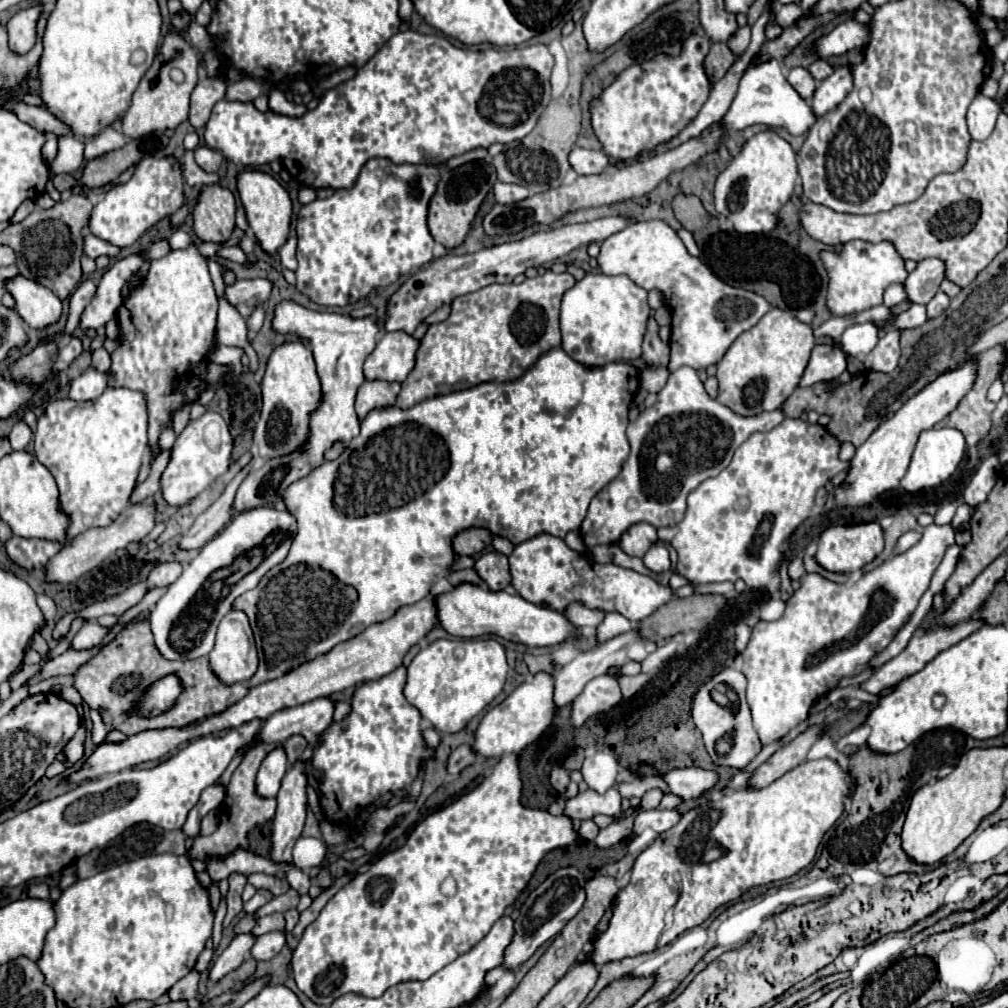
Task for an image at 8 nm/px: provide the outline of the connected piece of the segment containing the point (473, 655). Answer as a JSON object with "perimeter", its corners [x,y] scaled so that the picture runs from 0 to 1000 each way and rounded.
{"perimeter":[[[436,634],[422,644],[418,644],[408,660],[404,662],[402,691],[412,699],[418,709],[438,727],[453,727],[463,721],[463,717],[475,709],[497,686],[503,674],[501,644],[491,634]]]}

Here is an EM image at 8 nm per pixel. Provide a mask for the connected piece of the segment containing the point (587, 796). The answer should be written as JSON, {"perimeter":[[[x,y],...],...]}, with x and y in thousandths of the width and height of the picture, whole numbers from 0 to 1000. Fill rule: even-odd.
{"perimeter":[[[582,783],[582,785],[572,787],[570,791],[563,793],[559,807],[566,814],[574,814],[574,807],[580,813],[588,813],[590,809],[610,811],[616,807],[616,789],[612,783],[604,783],[600,787],[592,787],[588,783]]]}

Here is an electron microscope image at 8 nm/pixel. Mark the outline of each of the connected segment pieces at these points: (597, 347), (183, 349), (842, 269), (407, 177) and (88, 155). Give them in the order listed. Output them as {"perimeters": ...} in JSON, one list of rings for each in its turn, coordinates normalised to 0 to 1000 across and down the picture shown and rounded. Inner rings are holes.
{"perimeters":[[[[582,269],[578,277],[570,279],[566,287],[561,289],[557,297],[557,332],[559,340],[557,346],[570,356],[572,360],[578,360],[582,364],[598,364],[606,358],[626,358],[636,354],[636,338],[642,324],[644,314],[644,303],[642,303],[642,289],[638,289],[634,283],[630,283],[622,273],[604,275],[598,271]]],[[[186,245],[186,247],[182,247],[182,249],[168,249],[168,253],[164,253],[164,255],[160,255],[160,257],[156,257],[156,259],[152,259],[152,261],[150,261],[150,267],[148,267],[148,273],[146,273],[146,277],[144,277],[144,283],[142,283],[142,285],[140,285],[140,287],[138,287],[138,289],[132,289],[132,291],[130,291],[130,293],[128,293],[128,295],[126,295],[126,299],[124,299],[124,301],[122,301],[122,303],[120,303],[120,305],[118,305],[118,311],[116,311],[116,316],[118,316],[118,322],[120,322],[120,332],[122,332],[122,340],[120,340],[120,344],[118,344],[118,346],[116,346],[116,348],[114,348],[114,350],[110,350],[110,356],[112,356],[112,362],[110,362],[110,370],[112,370],[112,376],[110,376],[110,378],[108,378],[108,382],[116,382],[116,384],[128,384],[128,386],[136,386],[136,388],[142,388],[142,390],[144,390],[144,394],[146,394],[146,404],[148,404],[148,441],[152,441],[152,443],[154,443],[154,439],[156,439],[156,434],[158,434],[158,428],[160,428],[160,424],[162,424],[162,422],[164,422],[164,420],[166,420],[166,422],[168,422],[168,420],[170,420],[170,412],[172,412],[172,408],[174,408],[174,406],[178,406],[178,404],[180,404],[180,402],[182,402],[182,400],[186,400],[186,398],[193,398],[193,396],[195,396],[195,394],[197,394],[197,392],[199,392],[199,390],[201,390],[201,388],[203,388],[203,380],[201,380],[201,378],[199,378],[199,376],[195,376],[195,374],[186,374],[186,372],[184,372],[184,370],[186,370],[186,368],[188,368],[188,362],[189,362],[189,360],[197,360],[197,358],[203,358],[203,356],[205,356],[205,354],[207,354],[207,350],[209,350],[209,346],[211,346],[211,344],[213,344],[213,318],[215,318],[215,295],[213,295],[213,287],[211,287],[211,279],[209,279],[209,275],[207,275],[207,269],[205,269],[205,261],[203,261],[203,257],[201,257],[201,255],[199,255],[199,253],[197,253],[197,249],[195,249],[195,247],[193,247],[193,245]],[[178,372],[184,372],[184,374],[182,374],[182,376],[180,376],[180,378],[178,378],[178,382],[176,382],[176,384],[172,384],[172,378],[174,378],[174,374],[178,374]]],[[[844,239],[838,241],[832,251],[816,249],[814,251],[816,263],[822,269],[822,291],[820,291],[820,305],[826,313],[836,314],[844,311],[852,311],[856,307],[864,307],[876,301],[876,289],[886,281],[896,281],[900,277],[898,259],[892,257],[888,245],[884,241],[860,241],[860,239]]],[[[368,158],[368,160],[364,160],[360,170],[356,172],[356,178],[354,178],[352,186],[336,188],[324,197],[313,197],[311,201],[301,203],[297,213],[295,213],[295,237],[297,237],[295,259],[297,259],[297,265],[293,269],[293,273],[295,273],[295,283],[293,285],[314,303],[342,305],[342,303],[350,303],[356,297],[364,295],[374,285],[382,285],[386,281],[392,281],[396,275],[402,275],[402,273],[408,273],[408,271],[416,269],[418,263],[422,263],[430,257],[430,241],[432,239],[428,237],[428,231],[424,229],[424,201],[426,201],[428,193],[432,191],[432,182],[434,180],[436,180],[436,170],[430,164],[420,164],[420,162],[418,164],[392,164],[392,162],[384,162],[384,158]]],[[[108,126],[106,130],[102,130],[102,134],[98,134],[98,138],[94,138],[94,140],[84,144],[84,158],[86,160],[94,158],[94,156],[98,156],[102,152],[108,152],[108,150],[114,150],[114,148],[118,148],[122,144],[124,144],[122,132],[112,128],[112,126]]]]}

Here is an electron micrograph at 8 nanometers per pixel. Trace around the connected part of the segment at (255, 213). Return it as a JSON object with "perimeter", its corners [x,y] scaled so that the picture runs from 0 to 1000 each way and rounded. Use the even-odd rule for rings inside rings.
{"perimeter":[[[259,170],[239,172],[235,178],[235,188],[237,188],[239,201],[243,205],[243,211],[245,211],[247,225],[253,231],[255,241],[259,243],[263,251],[267,253],[275,251],[283,243],[287,235],[287,225],[289,225],[289,197],[285,189],[269,174],[259,172]]]}

